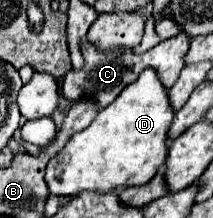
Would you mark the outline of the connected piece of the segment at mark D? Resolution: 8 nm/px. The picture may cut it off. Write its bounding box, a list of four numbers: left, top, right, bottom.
[45,69,173,197]

